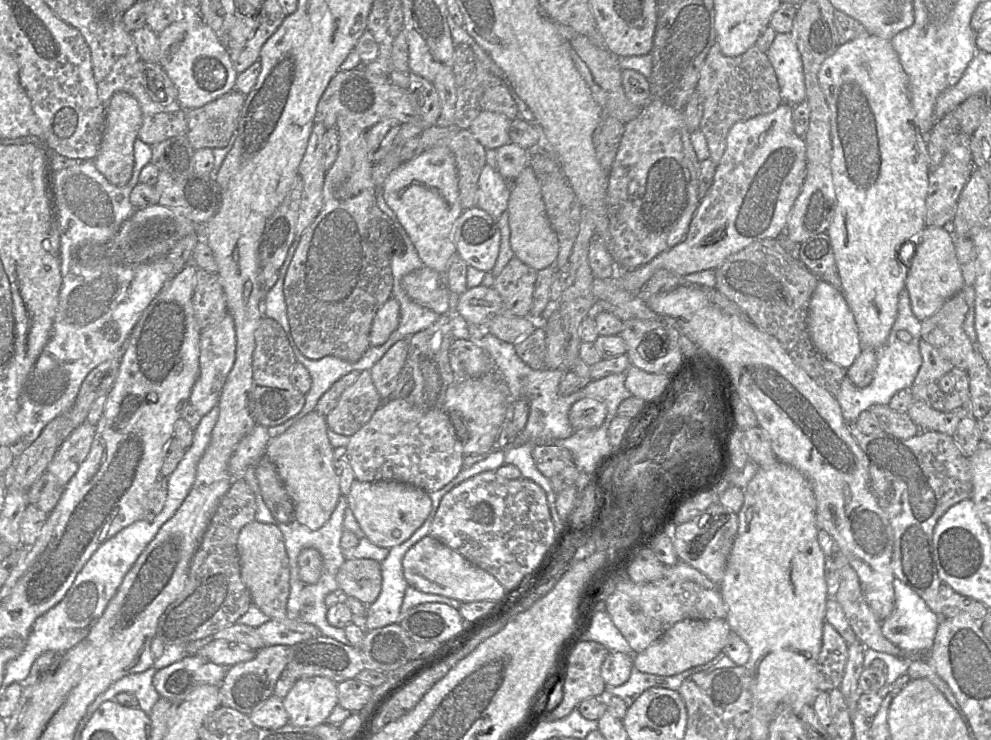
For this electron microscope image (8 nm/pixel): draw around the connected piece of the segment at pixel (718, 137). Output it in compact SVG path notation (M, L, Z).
M715 41L700 69L696 91L701 95L703 104L699 129L706 138L710 158L716 164L725 152L726 138L734 124L769 114L782 103L775 71L766 53L756 45L739 56L728 57L723 55Z

